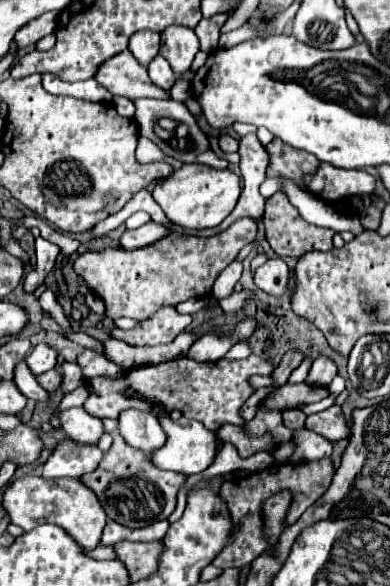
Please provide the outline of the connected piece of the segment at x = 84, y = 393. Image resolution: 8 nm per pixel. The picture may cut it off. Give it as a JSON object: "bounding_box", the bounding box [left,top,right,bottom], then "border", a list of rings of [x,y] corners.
{"bounding_box":[60,382,90,408],"border":[[[84,382],[84,384],[80,384],[76,390],[72,390],[70,394],[66,394],[66,396],[62,398],[60,406],[62,406],[62,408],[82,406],[82,404],[88,400],[88,396],[90,396],[90,384],[88,384],[88,382]]]}

